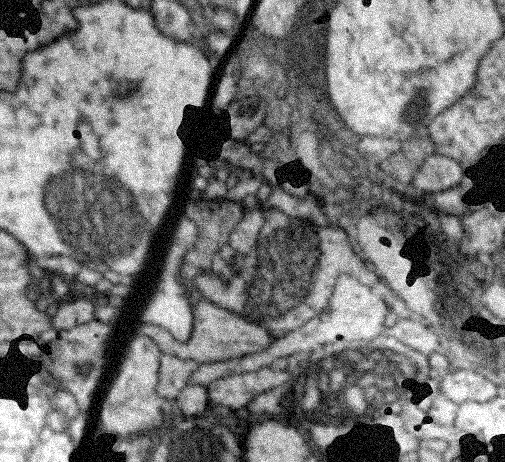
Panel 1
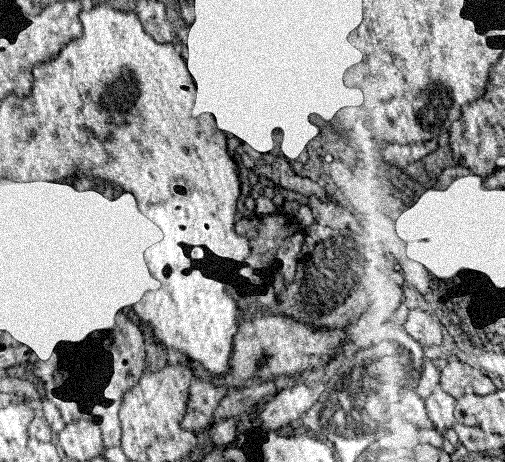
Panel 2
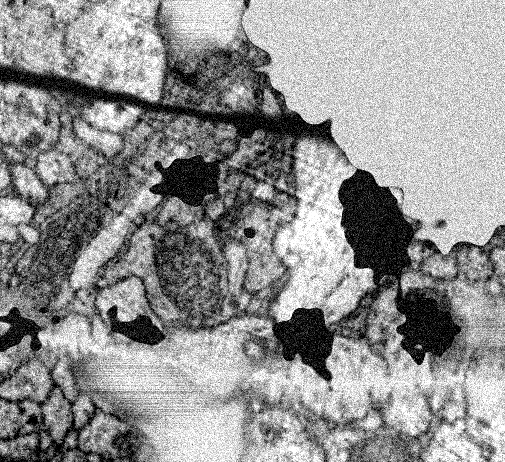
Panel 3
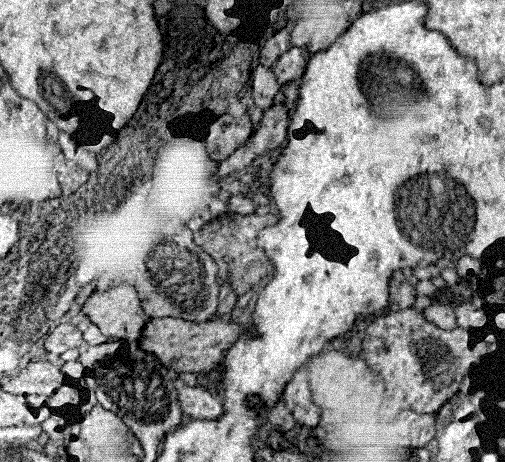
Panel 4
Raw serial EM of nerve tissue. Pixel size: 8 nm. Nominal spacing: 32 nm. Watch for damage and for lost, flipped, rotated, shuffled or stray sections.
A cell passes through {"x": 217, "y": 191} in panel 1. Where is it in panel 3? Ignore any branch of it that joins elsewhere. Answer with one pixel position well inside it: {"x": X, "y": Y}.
{"x": 263, "y": 191}

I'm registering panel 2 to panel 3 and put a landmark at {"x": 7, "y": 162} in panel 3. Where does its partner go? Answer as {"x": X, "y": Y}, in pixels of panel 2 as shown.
{"x": 504, "y": 176}

